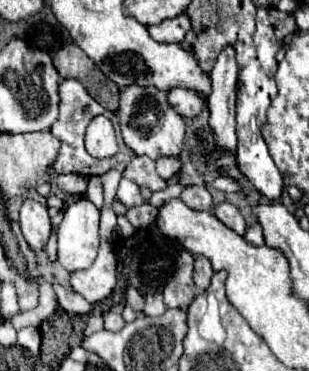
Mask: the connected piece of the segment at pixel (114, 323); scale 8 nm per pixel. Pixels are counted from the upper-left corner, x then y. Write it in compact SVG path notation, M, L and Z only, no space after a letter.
M105 313L103 319L105 319L105 329L107 331L121 331L123 325L125 325L123 317L121 315L115 315L115 313Z

